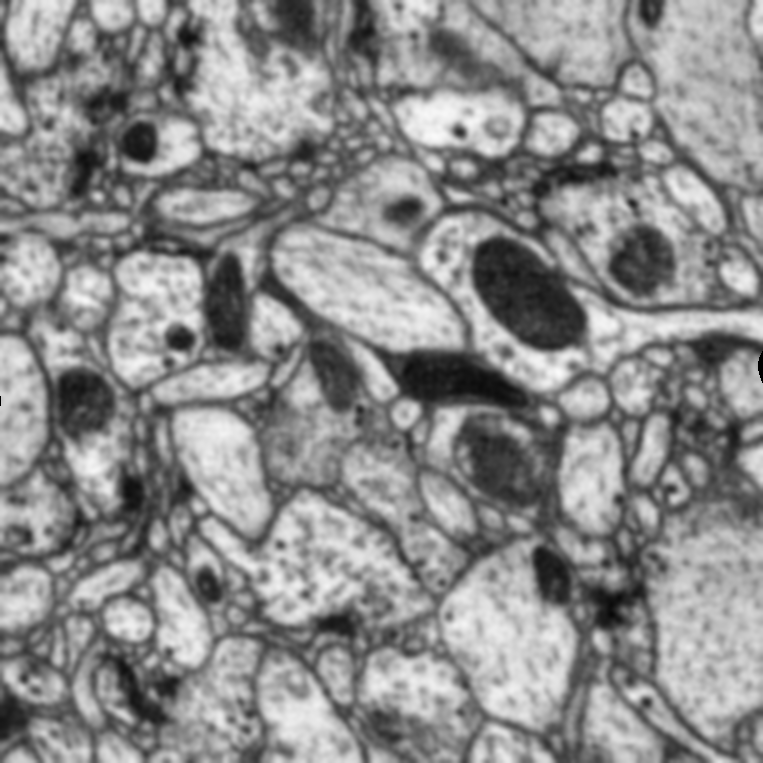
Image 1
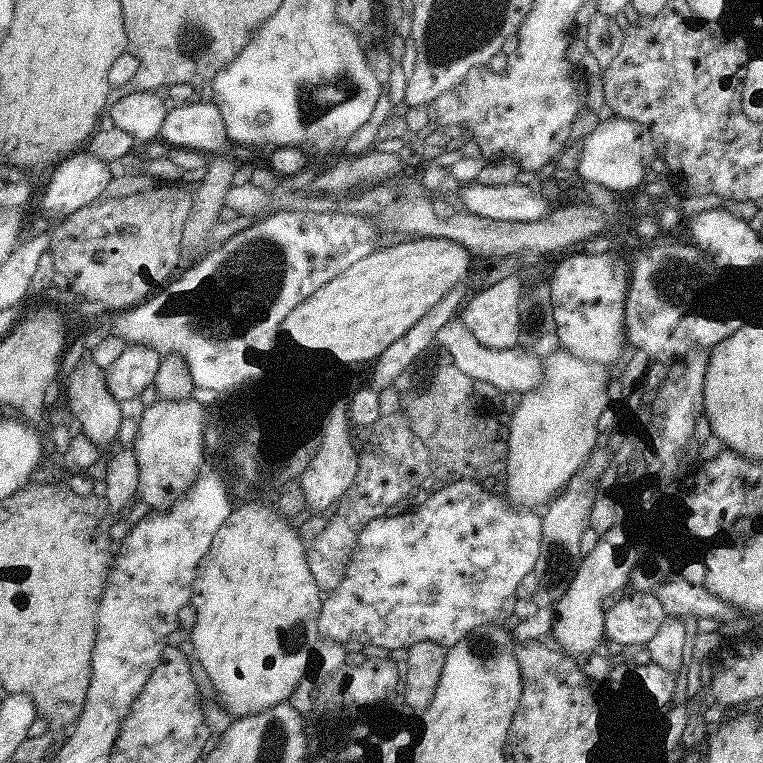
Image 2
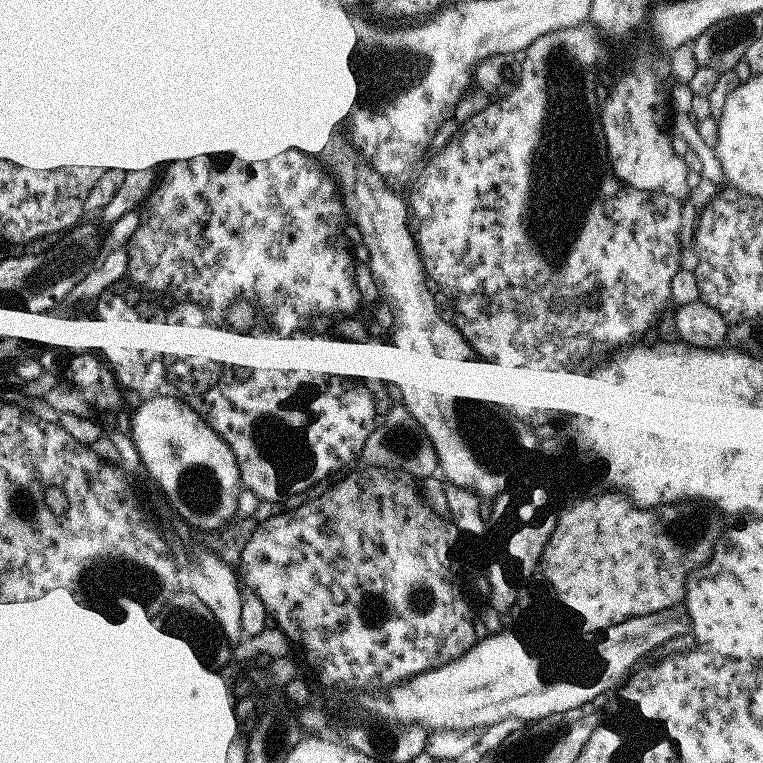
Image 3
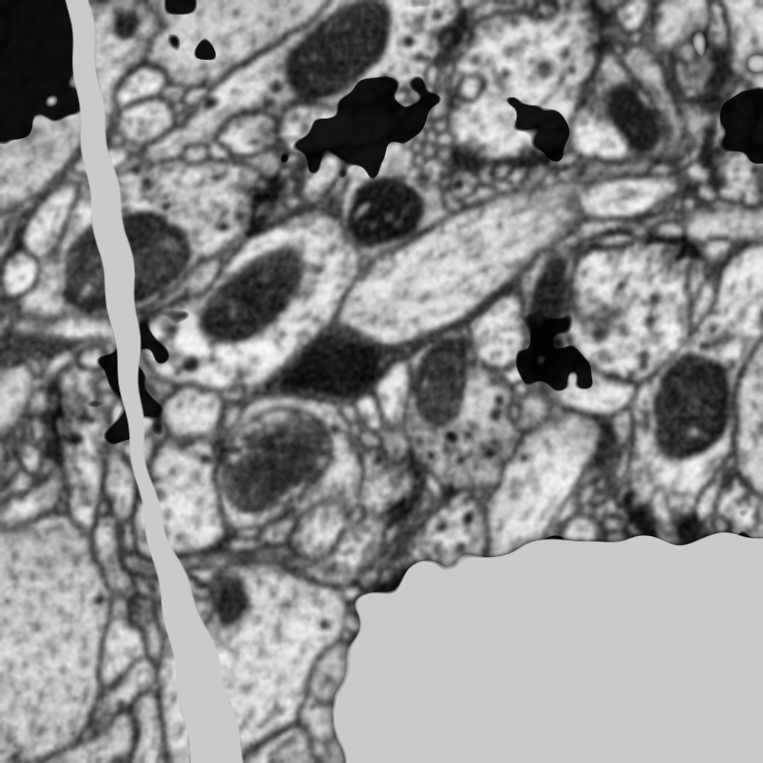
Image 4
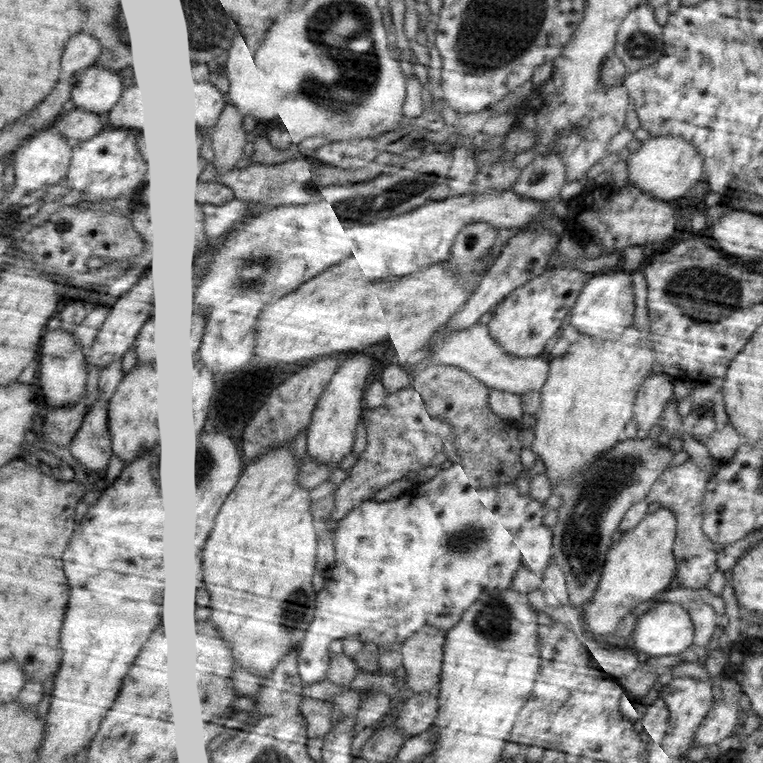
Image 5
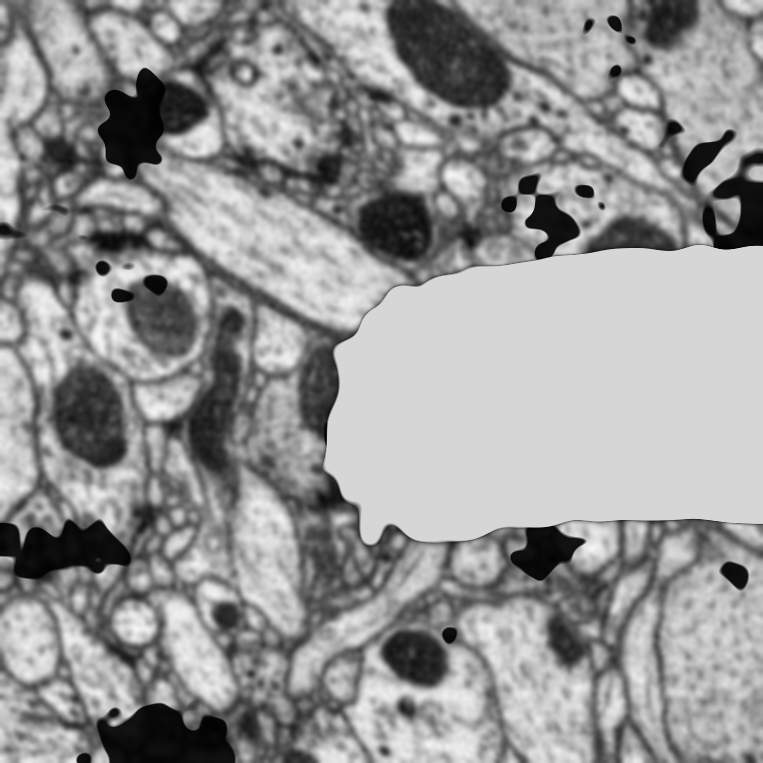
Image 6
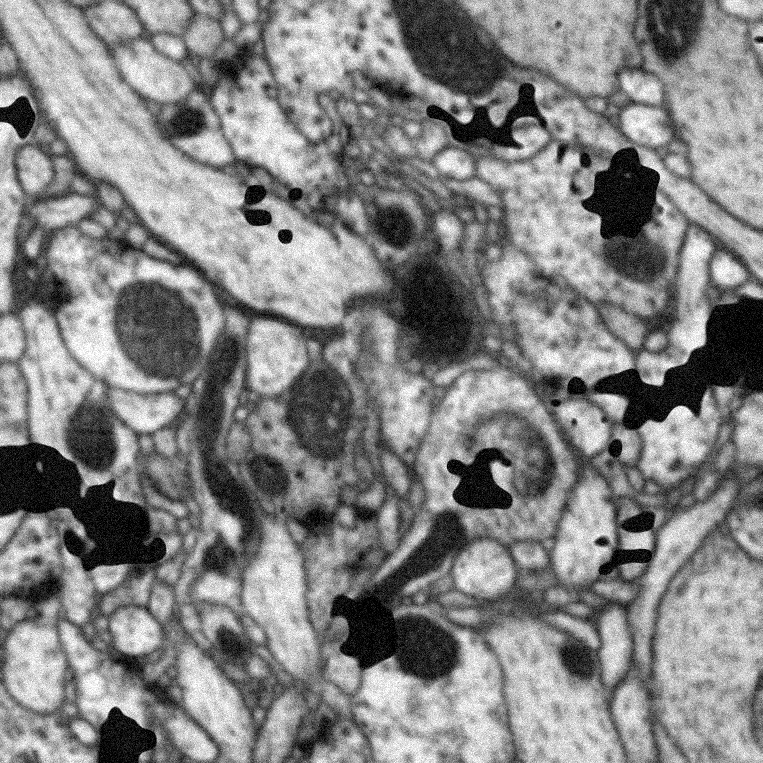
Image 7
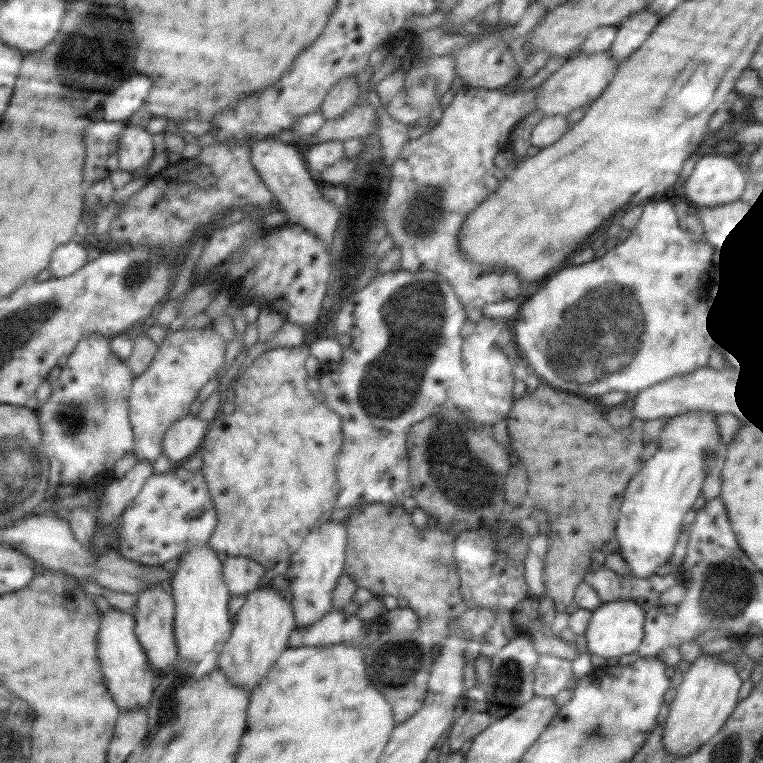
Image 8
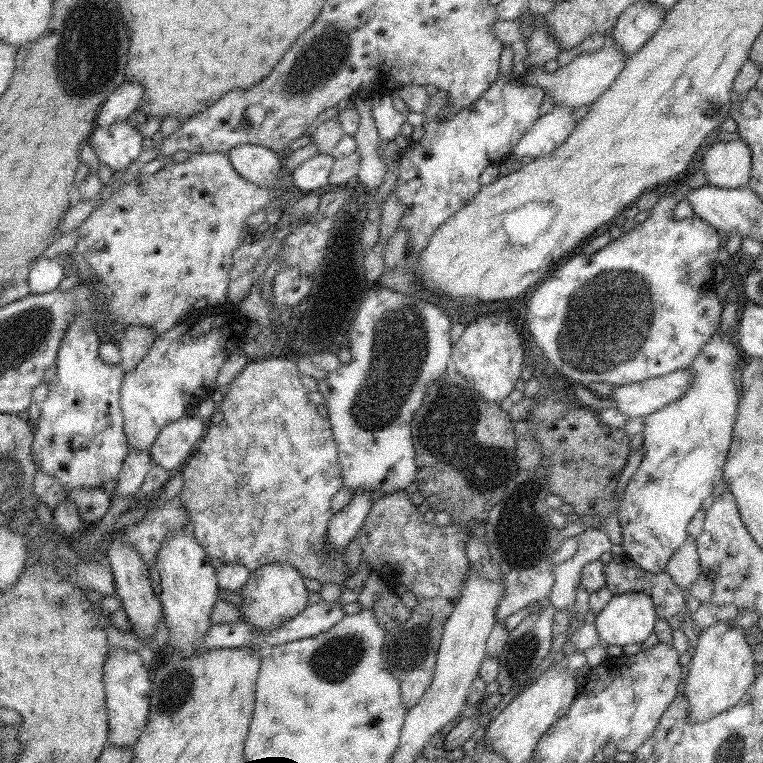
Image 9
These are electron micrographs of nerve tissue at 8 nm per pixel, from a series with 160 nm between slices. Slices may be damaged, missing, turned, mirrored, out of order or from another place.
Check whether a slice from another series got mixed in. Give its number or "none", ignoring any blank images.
3

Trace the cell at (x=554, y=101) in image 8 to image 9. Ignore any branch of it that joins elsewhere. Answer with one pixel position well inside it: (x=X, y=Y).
(x=583, y=82)

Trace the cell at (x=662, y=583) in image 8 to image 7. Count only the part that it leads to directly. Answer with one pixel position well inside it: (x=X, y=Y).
(x=135, y=590)

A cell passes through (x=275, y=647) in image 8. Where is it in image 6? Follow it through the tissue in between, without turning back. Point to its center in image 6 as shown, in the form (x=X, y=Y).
(x=475, y=561)

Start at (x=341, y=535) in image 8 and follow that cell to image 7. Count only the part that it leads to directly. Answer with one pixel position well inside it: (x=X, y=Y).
(x=397, y=474)

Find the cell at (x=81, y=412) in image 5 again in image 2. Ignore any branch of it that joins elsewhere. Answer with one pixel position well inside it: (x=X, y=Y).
(x=81, y=453)

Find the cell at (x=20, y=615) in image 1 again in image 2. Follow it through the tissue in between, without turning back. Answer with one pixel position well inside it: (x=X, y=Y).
(x=753, y=576)

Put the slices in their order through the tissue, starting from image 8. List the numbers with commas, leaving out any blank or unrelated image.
8, 9, 7, 6, 4, 1, 2, 5

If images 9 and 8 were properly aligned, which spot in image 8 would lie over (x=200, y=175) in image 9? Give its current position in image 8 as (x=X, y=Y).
(x=209, y=164)

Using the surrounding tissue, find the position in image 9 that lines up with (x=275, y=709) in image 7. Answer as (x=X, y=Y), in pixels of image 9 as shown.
(x=486, y=698)

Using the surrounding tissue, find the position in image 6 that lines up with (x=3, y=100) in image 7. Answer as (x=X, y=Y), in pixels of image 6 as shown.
(x=4, y=89)

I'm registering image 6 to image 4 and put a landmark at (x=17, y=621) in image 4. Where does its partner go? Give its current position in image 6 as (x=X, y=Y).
(x=741, y=620)

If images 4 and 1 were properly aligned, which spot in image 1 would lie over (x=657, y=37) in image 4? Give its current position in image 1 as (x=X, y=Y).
(x=134, y=43)

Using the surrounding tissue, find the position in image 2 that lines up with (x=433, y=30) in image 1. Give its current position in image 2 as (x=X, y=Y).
(x=329, y=30)

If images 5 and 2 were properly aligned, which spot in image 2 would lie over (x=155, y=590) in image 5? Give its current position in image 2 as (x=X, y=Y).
(x=179, y=603)

